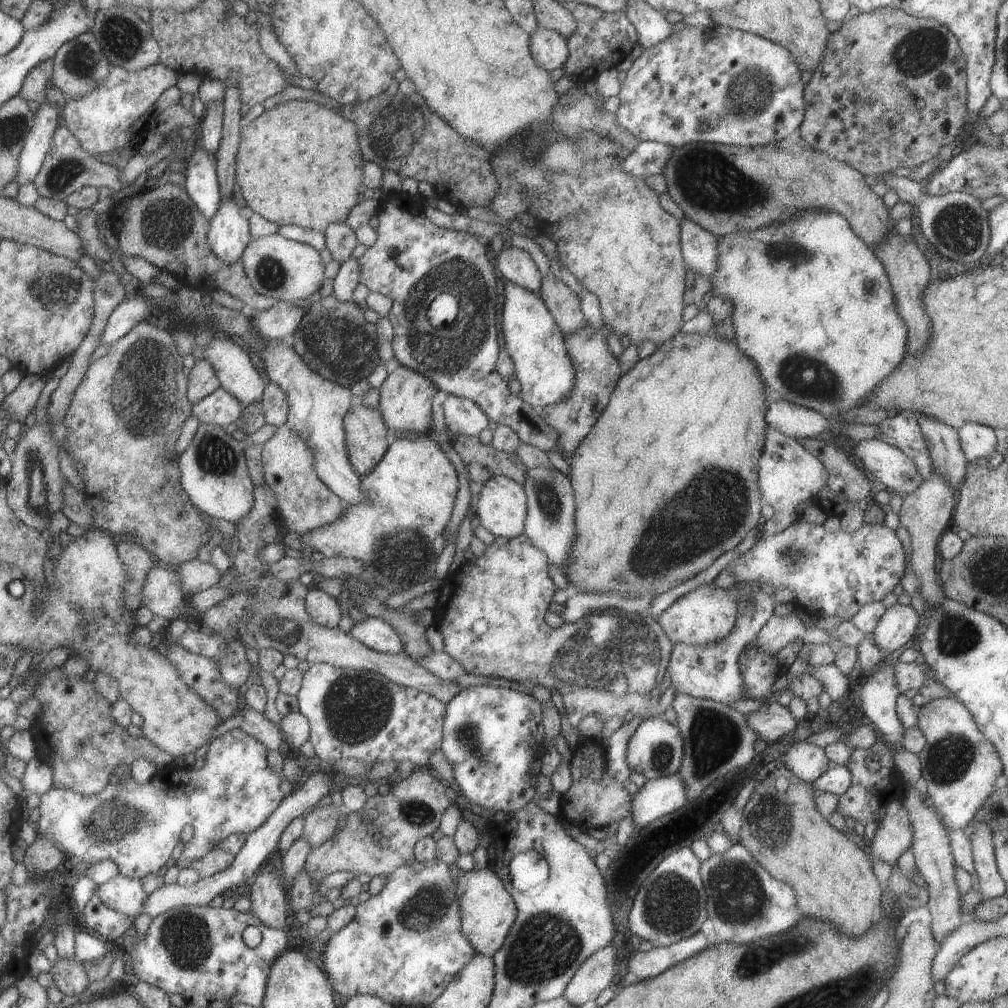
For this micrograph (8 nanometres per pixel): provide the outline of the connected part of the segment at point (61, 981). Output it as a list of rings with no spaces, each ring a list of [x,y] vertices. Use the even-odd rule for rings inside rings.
[[[57,958],[50,970],[54,986],[63,996],[76,996],[88,988],[88,975],[82,962],[70,958]]]

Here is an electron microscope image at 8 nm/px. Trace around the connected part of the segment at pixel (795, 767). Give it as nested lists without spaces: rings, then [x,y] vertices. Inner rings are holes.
[[[806,740],[797,741],[779,758],[800,780],[814,782],[830,768],[829,758],[825,749],[807,743]]]

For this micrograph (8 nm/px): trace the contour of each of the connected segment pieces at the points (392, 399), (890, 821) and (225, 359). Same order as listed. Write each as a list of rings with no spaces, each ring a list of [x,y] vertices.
[[[400,365],[392,373],[388,373],[379,388],[379,410],[387,428],[396,432],[426,434],[430,428],[430,422],[432,422],[432,398],[437,390],[432,380],[428,380],[426,376],[414,372],[406,366]]]
[[[892,800],[887,804],[887,813],[879,823],[872,839],[872,860],[882,860],[894,865],[914,842],[912,822],[901,801]]]
[[[213,338],[200,358],[212,364],[221,387],[230,392],[234,398],[238,398],[244,407],[261,400],[265,388],[264,380],[253,366],[248,352],[231,338]]]

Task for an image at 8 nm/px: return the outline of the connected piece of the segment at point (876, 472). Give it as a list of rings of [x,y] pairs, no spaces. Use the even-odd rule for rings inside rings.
[[[864,439],[854,448],[854,455],[863,464],[864,472],[886,490],[910,494],[923,483],[921,476],[902,450],[878,439]]]

